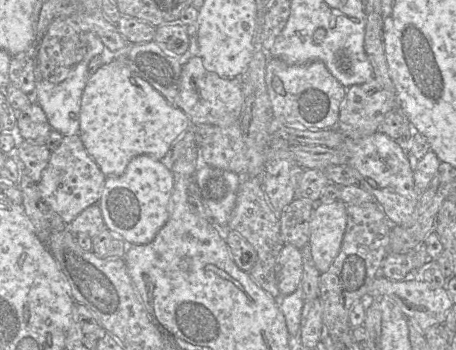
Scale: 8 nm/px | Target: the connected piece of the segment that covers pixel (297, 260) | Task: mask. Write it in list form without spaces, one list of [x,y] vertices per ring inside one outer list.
[[[285,244],[278,258],[278,289],[281,296],[295,292],[301,283],[303,257],[300,249]]]

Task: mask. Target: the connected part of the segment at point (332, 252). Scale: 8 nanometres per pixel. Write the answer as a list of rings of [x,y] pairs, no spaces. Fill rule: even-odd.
[[[340,200],[329,204],[317,203],[312,213],[310,222],[310,240],[309,245],[313,261],[317,269],[326,272],[334,259],[337,257],[347,224],[347,205]]]

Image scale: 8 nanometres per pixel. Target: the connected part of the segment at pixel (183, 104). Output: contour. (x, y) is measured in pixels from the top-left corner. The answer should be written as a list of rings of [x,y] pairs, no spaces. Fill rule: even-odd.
[[[187,52],[187,58],[182,61],[178,107],[190,118],[192,126],[205,125],[205,124],[229,126],[237,122],[239,123],[239,118],[240,118],[241,111],[242,111],[242,90],[241,90],[240,80],[239,79],[227,79],[227,78],[219,76],[215,72],[207,70],[206,67],[204,66],[202,58],[199,55],[191,56],[191,55],[188,55],[188,52]]]

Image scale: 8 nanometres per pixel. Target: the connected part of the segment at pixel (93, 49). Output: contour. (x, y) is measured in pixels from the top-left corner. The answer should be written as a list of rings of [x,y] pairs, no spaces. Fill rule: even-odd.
[[[91,32],[80,33],[80,40],[87,43],[87,53],[70,73],[70,75],[61,83],[51,83],[41,74],[37,59],[35,59],[35,91],[33,99],[43,109],[52,129],[57,130],[63,136],[79,134],[80,129],[80,108],[81,99],[89,75],[89,63],[93,57],[101,54],[105,50],[101,40]]]

